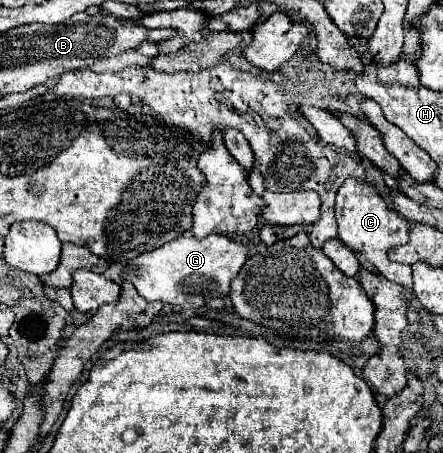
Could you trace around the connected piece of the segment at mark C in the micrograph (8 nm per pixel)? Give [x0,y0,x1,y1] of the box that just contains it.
[335,178,411,302]

